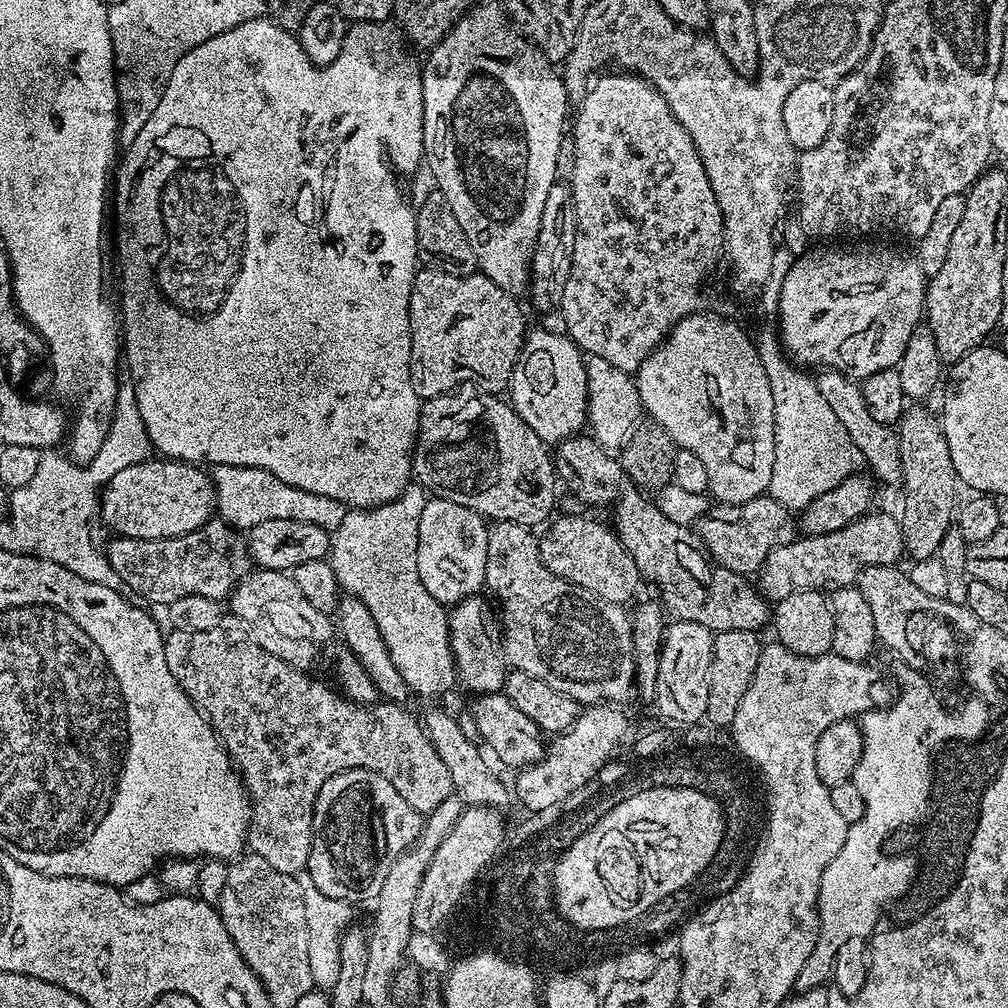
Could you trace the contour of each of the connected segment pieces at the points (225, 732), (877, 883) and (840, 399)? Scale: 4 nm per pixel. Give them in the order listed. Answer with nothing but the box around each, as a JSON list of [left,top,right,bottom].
[[164,614,453,876],[818,666,982,933],[815,368,902,485]]

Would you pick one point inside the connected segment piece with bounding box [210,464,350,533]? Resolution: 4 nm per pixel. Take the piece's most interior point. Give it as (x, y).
(245, 497)

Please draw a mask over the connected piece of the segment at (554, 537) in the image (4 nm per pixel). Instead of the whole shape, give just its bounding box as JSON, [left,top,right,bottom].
[539,516,642,605]

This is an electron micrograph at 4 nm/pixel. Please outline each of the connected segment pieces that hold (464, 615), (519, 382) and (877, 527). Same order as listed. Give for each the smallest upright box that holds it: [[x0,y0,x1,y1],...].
[[450,595,506,694],[510,328,588,446],[758,511,905,602]]

